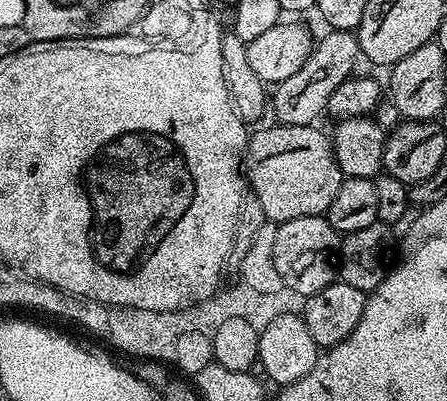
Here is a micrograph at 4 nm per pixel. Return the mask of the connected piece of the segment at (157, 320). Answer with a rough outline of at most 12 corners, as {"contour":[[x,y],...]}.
{"contour":[[235,283],[178,311],[112,313],[121,354],[167,362],[186,331],[265,329],[300,313],[292,289]]}

